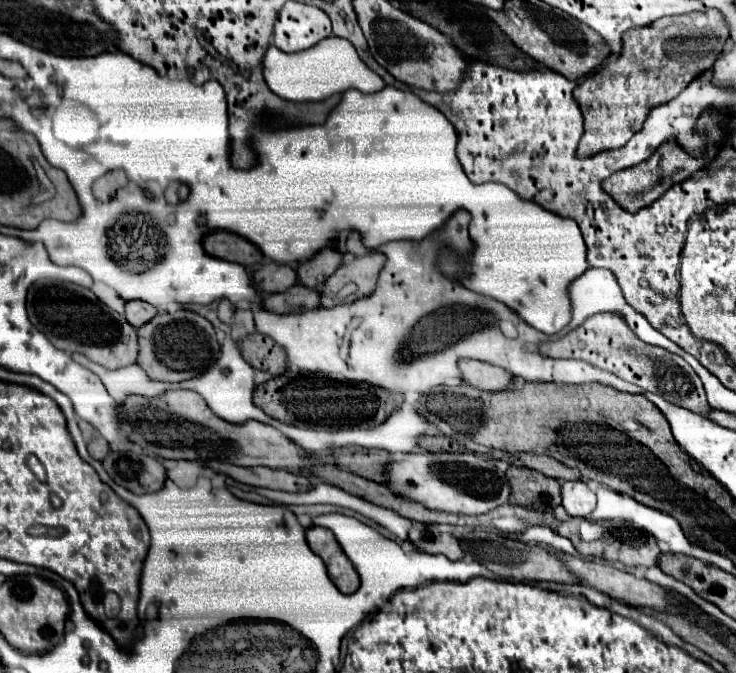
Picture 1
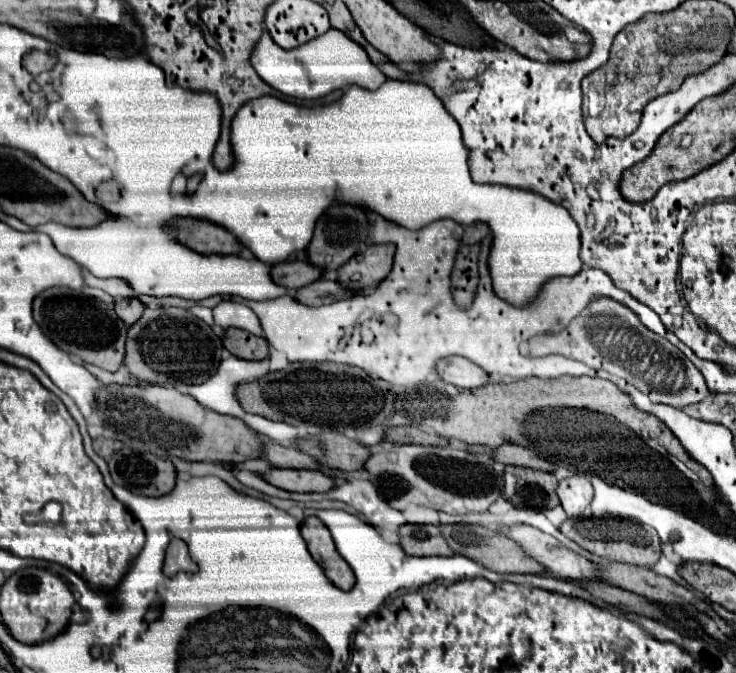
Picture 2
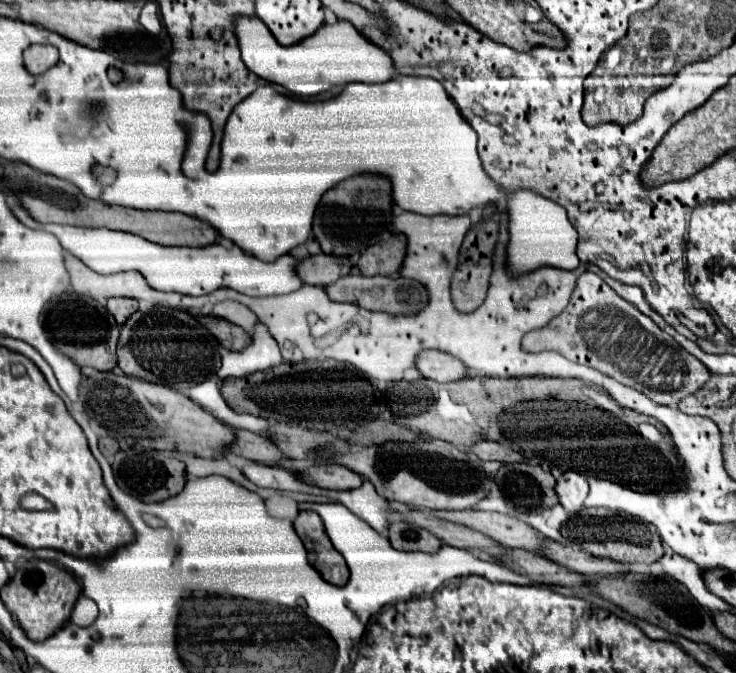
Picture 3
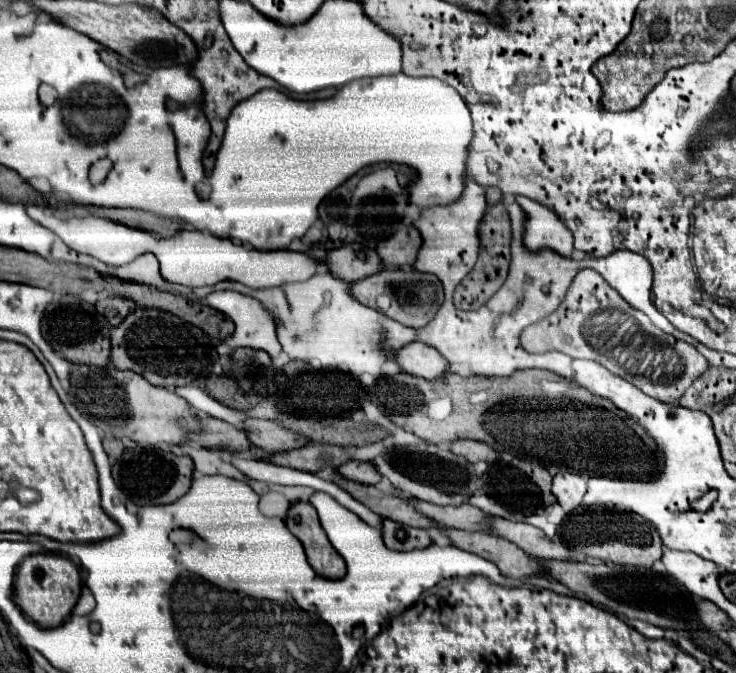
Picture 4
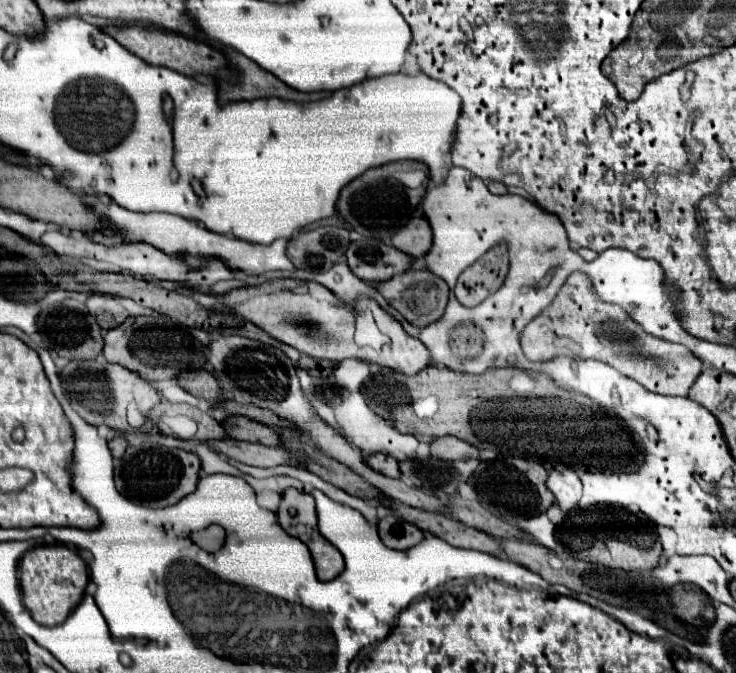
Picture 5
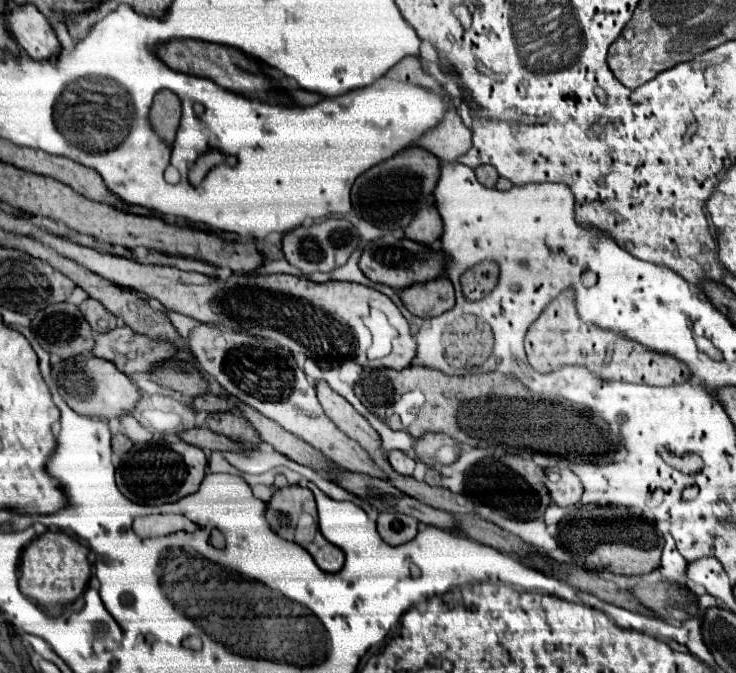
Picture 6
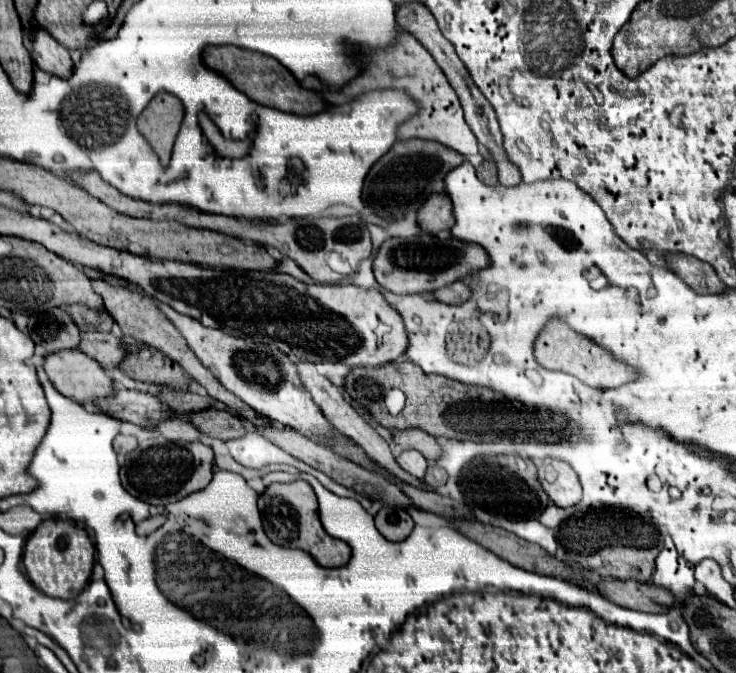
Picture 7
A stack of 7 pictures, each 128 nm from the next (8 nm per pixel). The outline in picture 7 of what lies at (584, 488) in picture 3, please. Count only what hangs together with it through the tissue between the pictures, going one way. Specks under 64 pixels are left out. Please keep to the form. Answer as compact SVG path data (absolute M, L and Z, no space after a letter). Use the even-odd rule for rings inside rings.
M548 460L546 466L540 470L538 478L540 478L540 484L544 486L546 494L550 496L550 500L556 506L570 508L580 502L582 488L580 488L576 472L568 464Z

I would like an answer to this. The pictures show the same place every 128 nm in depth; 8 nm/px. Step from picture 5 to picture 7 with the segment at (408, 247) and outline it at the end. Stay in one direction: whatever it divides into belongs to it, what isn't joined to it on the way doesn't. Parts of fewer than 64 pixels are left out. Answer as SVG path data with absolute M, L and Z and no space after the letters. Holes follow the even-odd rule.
M432 194L424 206L418 210L418 226L428 234L440 234L444 230L450 230L454 224L452 216L452 202L450 198L442 194Z

